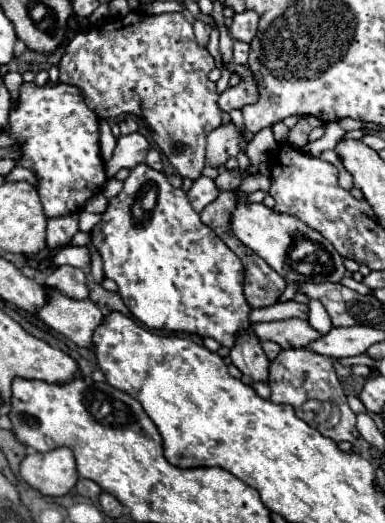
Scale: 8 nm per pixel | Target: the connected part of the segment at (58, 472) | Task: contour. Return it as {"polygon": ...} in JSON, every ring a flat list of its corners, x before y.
{"polygon":[[69,447,47,453,29,451,21,463,21,477,45,496,67,495,79,479,75,455]]}

